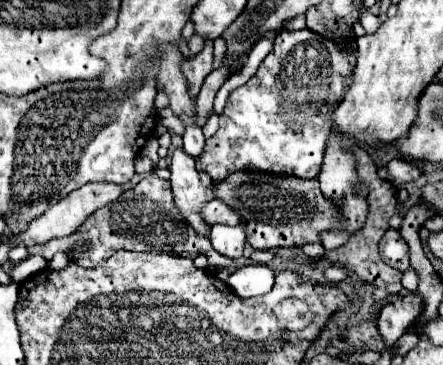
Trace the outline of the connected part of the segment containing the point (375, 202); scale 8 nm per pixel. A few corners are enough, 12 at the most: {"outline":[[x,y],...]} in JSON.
{"outline":[[355,147],[359,181],[369,185],[369,217],[325,259],[379,289],[397,293],[401,271],[378,245],[399,213],[395,187]]}

